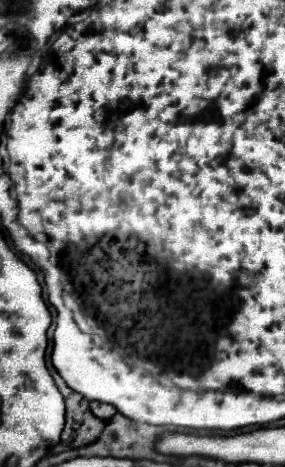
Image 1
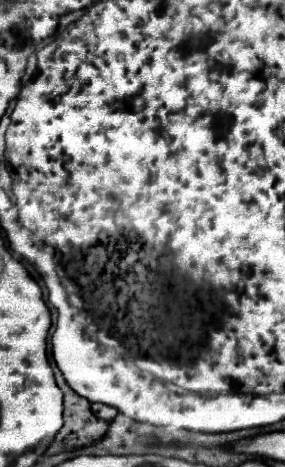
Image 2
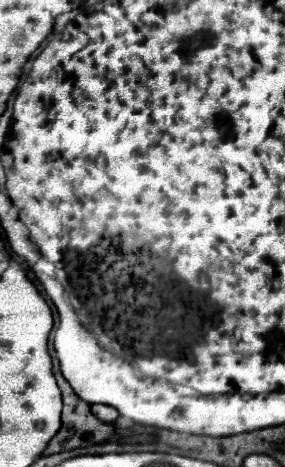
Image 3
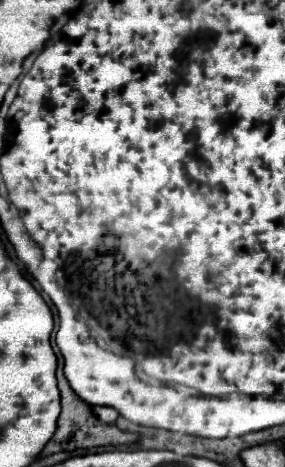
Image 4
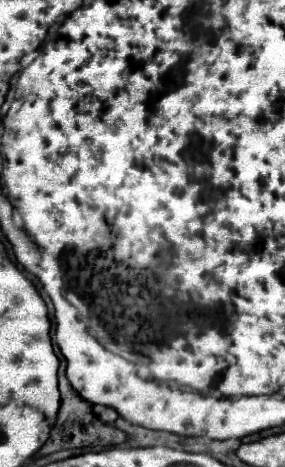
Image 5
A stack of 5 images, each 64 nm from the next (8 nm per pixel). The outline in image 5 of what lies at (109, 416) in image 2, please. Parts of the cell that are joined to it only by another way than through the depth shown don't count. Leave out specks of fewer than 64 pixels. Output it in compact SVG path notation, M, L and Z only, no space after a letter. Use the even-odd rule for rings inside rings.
M94 406L94 414L102 420L102 422L108 422L112 424L116 418L118 418L118 412L114 408L108 408L108 406Z

